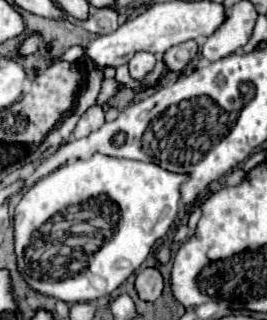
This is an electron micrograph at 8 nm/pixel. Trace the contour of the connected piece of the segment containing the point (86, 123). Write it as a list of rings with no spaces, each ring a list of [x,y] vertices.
[[[94,103],[76,123],[76,129],[74,129],[74,137],[86,137],[90,135],[92,131],[100,129],[105,123],[105,112],[98,103]]]

